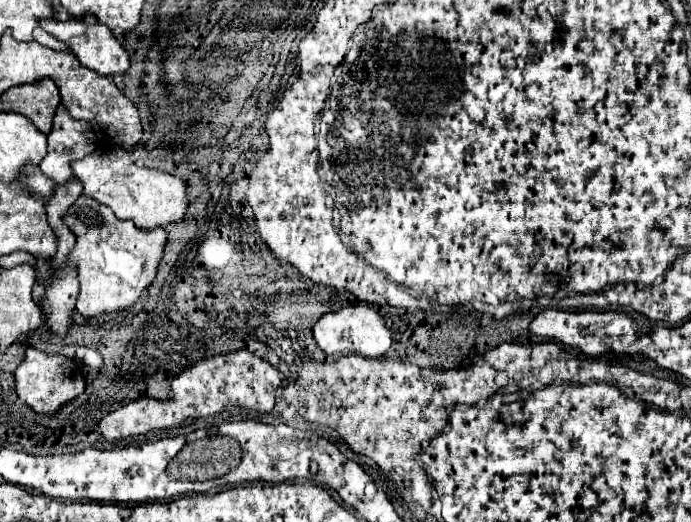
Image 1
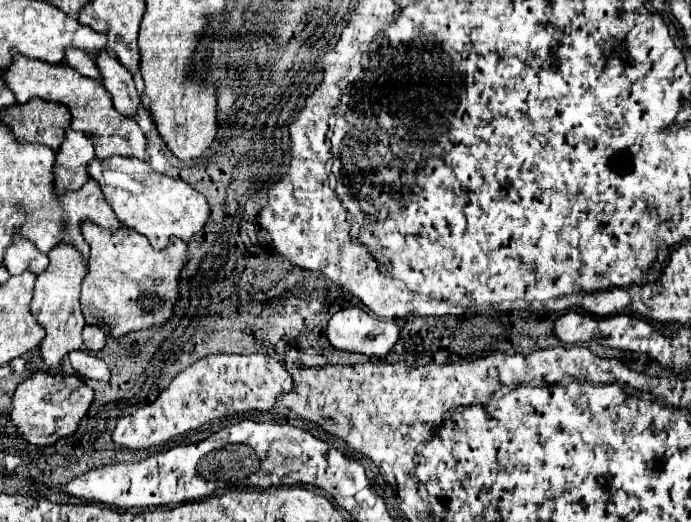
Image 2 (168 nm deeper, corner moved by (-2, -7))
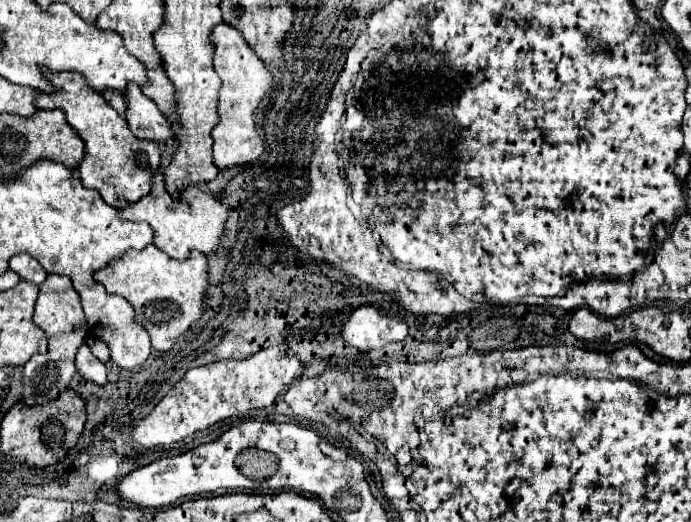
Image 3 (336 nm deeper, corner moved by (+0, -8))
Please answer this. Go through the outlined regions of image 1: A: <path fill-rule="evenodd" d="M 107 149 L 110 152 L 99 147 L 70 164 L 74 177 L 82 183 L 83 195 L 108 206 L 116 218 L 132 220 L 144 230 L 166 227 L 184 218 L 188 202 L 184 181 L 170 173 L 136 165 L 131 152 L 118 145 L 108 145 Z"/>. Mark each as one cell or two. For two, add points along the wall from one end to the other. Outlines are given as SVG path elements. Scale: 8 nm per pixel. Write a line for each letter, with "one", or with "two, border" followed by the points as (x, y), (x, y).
A: one

